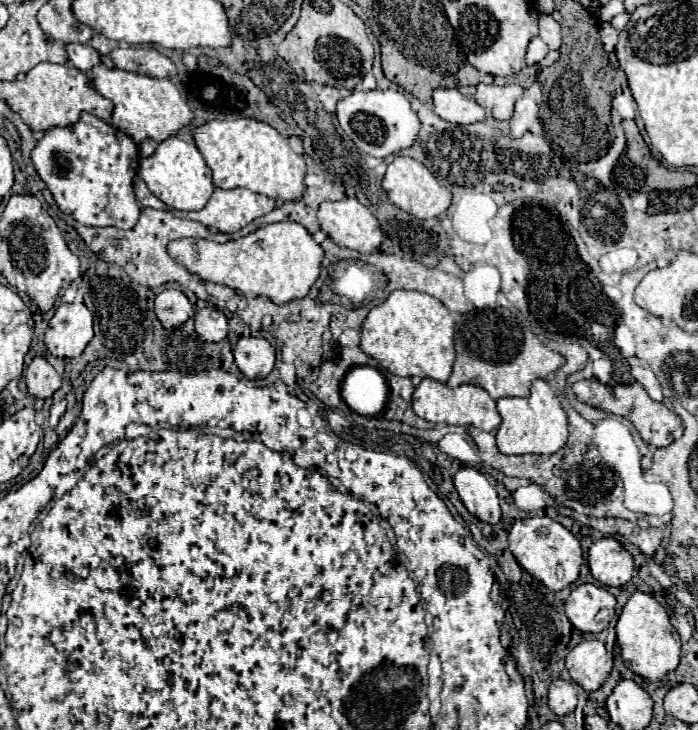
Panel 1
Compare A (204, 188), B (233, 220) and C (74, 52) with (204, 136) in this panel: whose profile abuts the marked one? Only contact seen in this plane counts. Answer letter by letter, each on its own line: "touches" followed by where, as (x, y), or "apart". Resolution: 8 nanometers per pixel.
A: touches (205, 163)
B: touches (249, 191)
C: apart

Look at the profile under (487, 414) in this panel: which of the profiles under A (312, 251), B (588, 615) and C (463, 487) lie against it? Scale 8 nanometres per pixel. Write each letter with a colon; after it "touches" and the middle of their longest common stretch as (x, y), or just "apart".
A: apart
B: apart
C: apart

